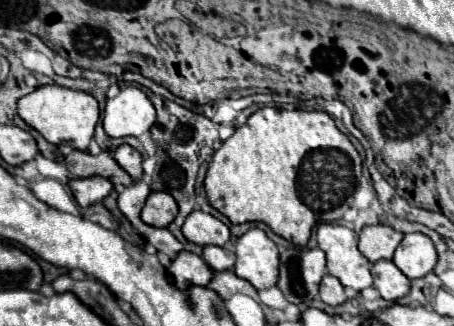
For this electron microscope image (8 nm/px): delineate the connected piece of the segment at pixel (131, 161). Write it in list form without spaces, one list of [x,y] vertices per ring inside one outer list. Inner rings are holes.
[[[120,146],[114,152],[114,160],[132,176],[132,180],[140,180],[142,178],[142,156],[138,150],[134,150],[132,146]]]

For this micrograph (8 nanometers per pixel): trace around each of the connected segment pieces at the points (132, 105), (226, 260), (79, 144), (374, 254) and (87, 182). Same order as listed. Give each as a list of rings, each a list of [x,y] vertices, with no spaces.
[[[129,84],[126,88],[120,90],[118,96],[114,96],[106,102],[102,122],[104,122],[104,130],[110,138],[122,138],[122,136],[136,136],[138,138],[144,132],[148,132],[152,128],[152,124],[156,122],[156,110],[138,86]]]
[[[204,246],[202,258],[216,272],[232,270],[234,262],[236,262],[236,254],[232,250],[228,250],[228,248],[222,248],[222,246]]]
[[[40,86],[32,94],[26,94],[18,100],[20,118],[34,130],[38,130],[52,144],[68,144],[76,150],[86,150],[92,136],[94,126],[100,118],[98,102],[88,92],[74,92],[62,86]]]
[[[376,224],[376,226],[364,226],[360,232],[360,252],[370,260],[392,260],[396,248],[402,242],[400,232],[396,232],[390,226]]]
[[[92,176],[92,178],[78,178],[78,180],[70,180],[70,190],[76,198],[76,202],[82,208],[88,208],[96,202],[102,202],[110,192],[112,192],[112,182],[108,178],[102,176]]]

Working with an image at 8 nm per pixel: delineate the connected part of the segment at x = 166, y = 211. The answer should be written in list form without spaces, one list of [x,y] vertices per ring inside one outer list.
[[[150,192],[142,208],[142,222],[156,228],[166,228],[176,218],[176,214],[178,214],[178,204],[170,194]]]

